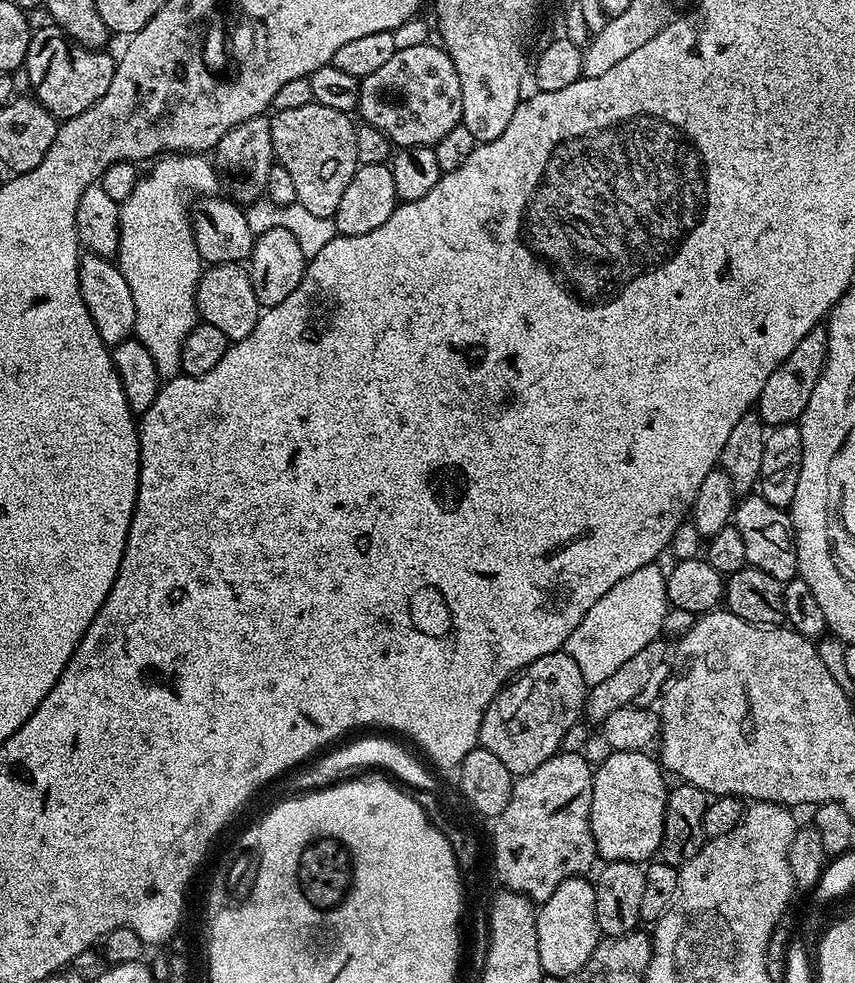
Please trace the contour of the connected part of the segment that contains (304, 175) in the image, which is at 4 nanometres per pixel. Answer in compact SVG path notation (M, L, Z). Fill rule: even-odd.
M315 102L297 106L295 110L276 112L271 117L270 138L275 163L281 164L290 173L290 179L294 182L296 203L306 206L306 210L310 210L310 214L318 218L335 217L338 202L342 202L342 194L346 194L346 186L350 186L350 178L354 178L360 164L356 145L357 125L352 124L352 119L347 112L339 112L330 106L322 106Z

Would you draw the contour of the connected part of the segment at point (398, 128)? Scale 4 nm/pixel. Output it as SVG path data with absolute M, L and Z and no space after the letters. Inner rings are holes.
M436 42L397 47L389 62L360 80L358 116L361 116L359 119L363 123L382 130L382 134L386 134L397 149L434 146L446 138L454 126L462 123L462 82L458 82L458 70L454 70L454 62Z

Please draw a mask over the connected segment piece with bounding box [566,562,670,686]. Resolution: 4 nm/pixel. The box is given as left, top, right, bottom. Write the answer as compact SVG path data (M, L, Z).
M653 562L622 578L622 582L594 602L586 618L582 618L574 634L570 634L566 651L574 662L578 662L578 670L582 670L585 684L591 686L610 678L610 674L626 666L626 662L630 662L630 658L634 658L642 646L650 646L650 642L661 639L670 605L668 578L665 569L660 569L660 566Z

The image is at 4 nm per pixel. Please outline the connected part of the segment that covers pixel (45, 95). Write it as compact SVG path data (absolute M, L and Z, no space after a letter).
M55 26L38 29L32 33L32 41L28 47L28 56L24 59L24 68L28 72L28 80L32 83L34 98L45 108L50 115L56 117L57 121L63 122L90 110L110 90L110 82L116 73L116 60L108 53L108 50L93 50L83 48L68 39L61 28Z

